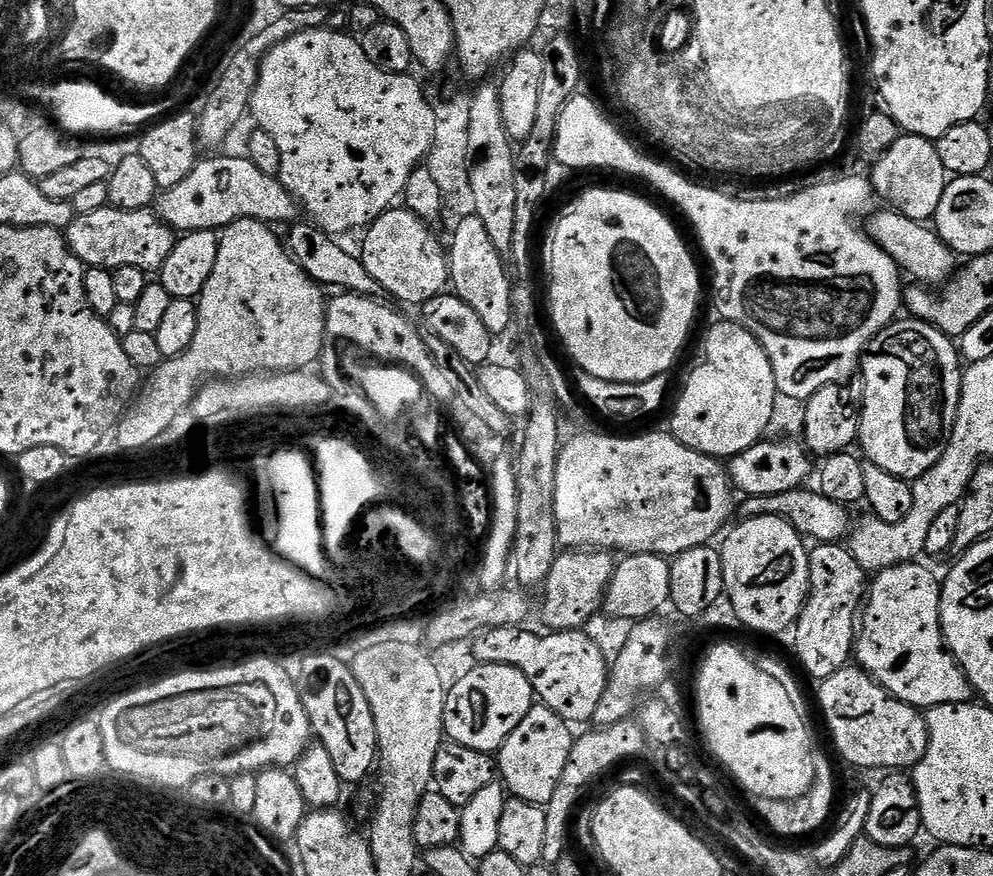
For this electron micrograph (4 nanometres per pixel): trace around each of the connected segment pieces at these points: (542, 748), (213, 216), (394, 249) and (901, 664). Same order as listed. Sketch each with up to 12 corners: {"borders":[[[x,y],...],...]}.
{"borders":[[[533,703],[498,753],[517,800],[547,806],[573,729]],[[247,155],[197,159],[163,189],[173,233],[297,219],[296,199]],[[403,206],[369,224],[375,283],[422,306],[449,287],[445,245]],[[875,573],[855,663],[911,708],[966,704],[938,576]]]}

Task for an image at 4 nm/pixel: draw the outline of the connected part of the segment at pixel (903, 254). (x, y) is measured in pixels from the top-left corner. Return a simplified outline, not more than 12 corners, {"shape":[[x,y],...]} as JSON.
{"shape":[[877,211],[866,231],[920,286],[953,279],[958,257],[927,223]]}

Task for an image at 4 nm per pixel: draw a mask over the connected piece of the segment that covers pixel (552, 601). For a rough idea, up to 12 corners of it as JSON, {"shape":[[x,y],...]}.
{"shape":[[599,550],[557,555],[540,612],[546,628],[583,629],[616,567]]}

